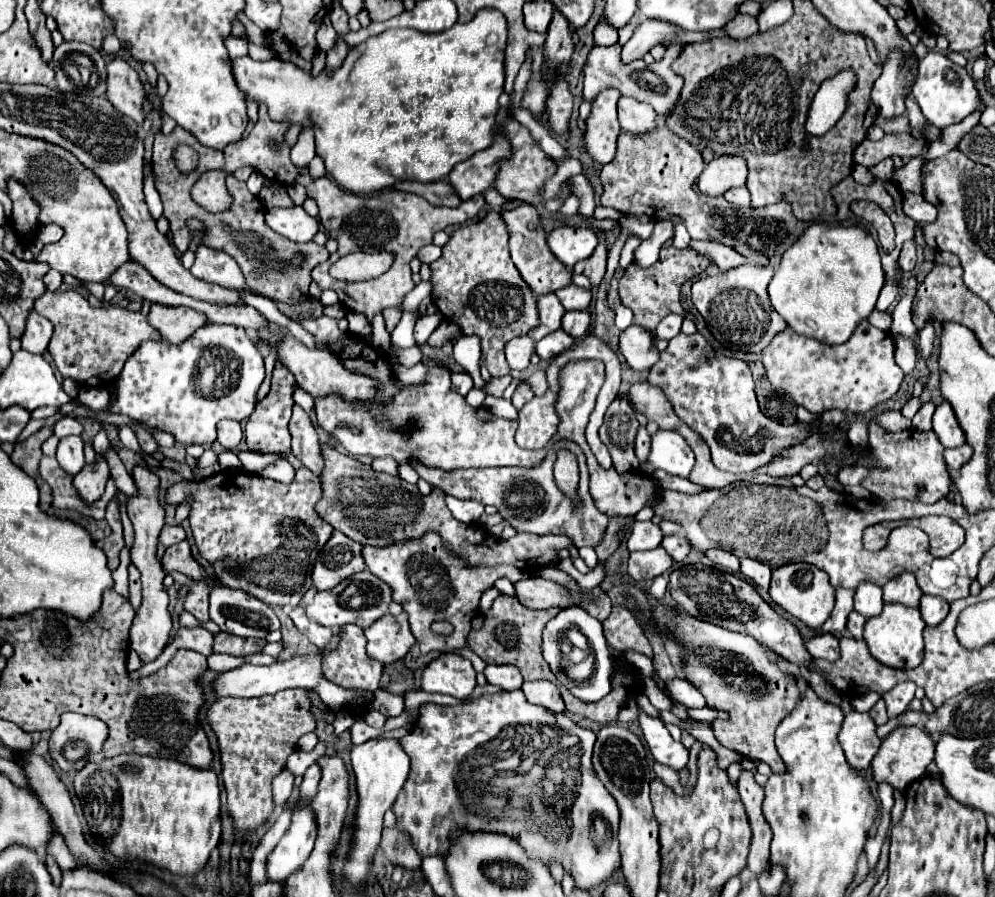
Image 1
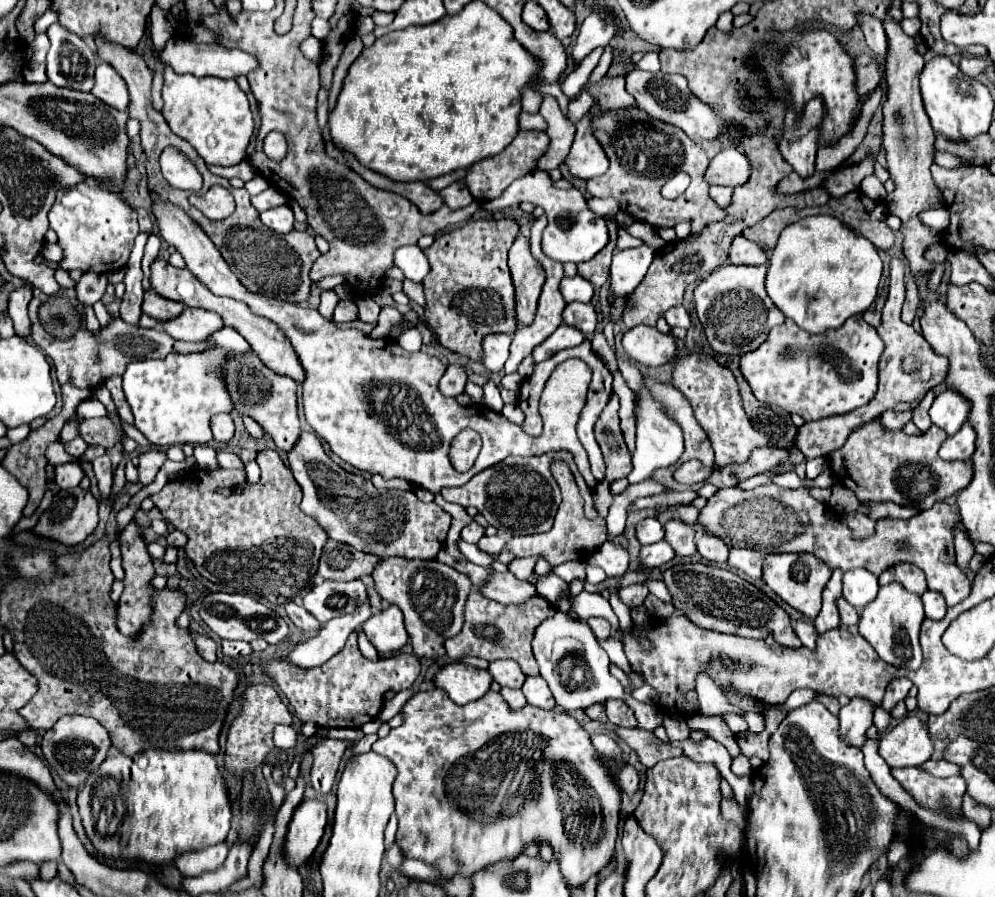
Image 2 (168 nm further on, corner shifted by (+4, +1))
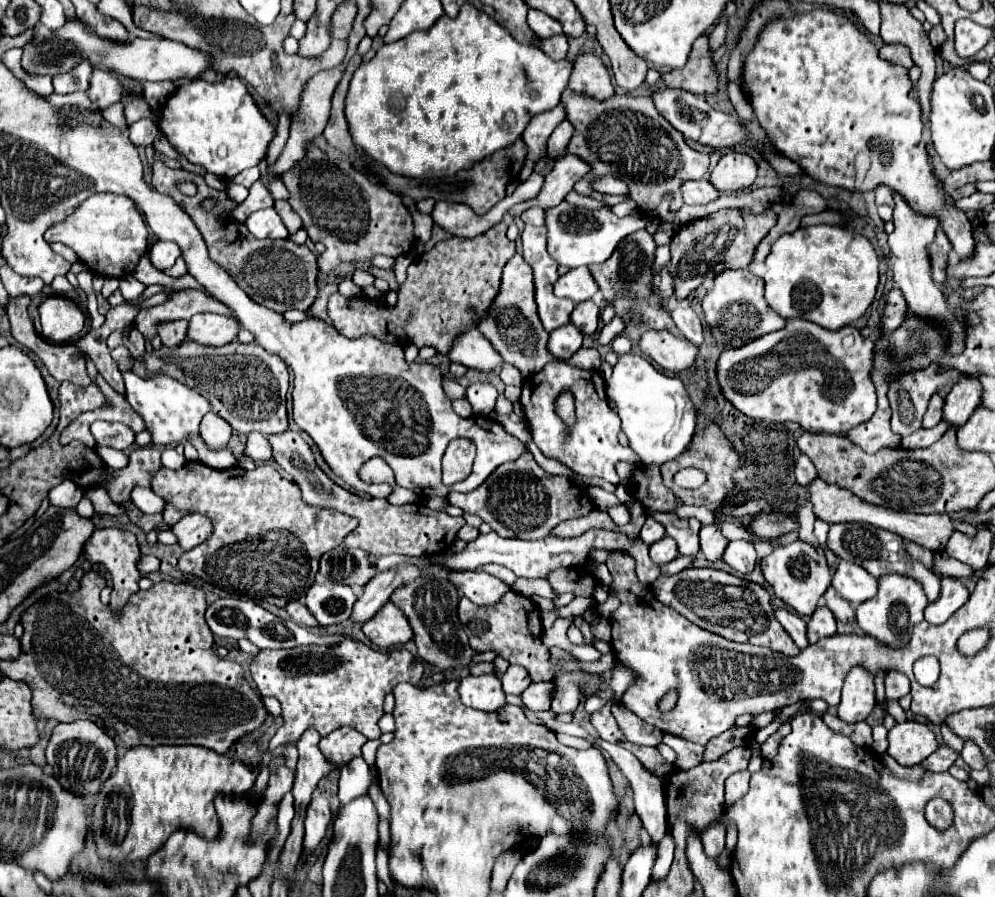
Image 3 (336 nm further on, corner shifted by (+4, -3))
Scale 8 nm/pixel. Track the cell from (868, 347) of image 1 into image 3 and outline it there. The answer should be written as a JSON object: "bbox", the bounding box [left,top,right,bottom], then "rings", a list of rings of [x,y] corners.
{"bbox":[718,319,876,433],"rings":[[[788,319],[786,327],[750,341],[750,345],[728,347],[718,357],[718,383],[722,395],[734,409],[754,421],[796,421],[804,431],[812,433],[846,433],[856,425],[868,421],[876,411],[876,391],[870,381],[874,359],[874,341],[864,339],[856,327],[842,327],[838,331],[822,329],[812,321]]]}

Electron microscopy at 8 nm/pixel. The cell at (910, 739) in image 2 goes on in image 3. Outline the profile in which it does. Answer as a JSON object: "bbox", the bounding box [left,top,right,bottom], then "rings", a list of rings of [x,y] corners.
{"bbox":[888,721,938,765],"rings":[[[902,721],[888,731],[888,755],[900,765],[918,765],[938,749],[934,731],[920,721]]]}

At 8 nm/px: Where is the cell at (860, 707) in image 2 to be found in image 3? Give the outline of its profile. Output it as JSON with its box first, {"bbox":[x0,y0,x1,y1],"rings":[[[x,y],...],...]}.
{"bbox":[838,667,876,723],"rings":[[[862,667],[850,669],[842,689],[842,701],[838,705],[838,717],[848,723],[864,721],[876,705],[874,677]]]}

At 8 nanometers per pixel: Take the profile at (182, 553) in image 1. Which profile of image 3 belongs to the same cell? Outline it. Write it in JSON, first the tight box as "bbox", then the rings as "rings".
{"bbox":[138,555,160,575],"rings":[[[142,555],[142,557],[138,559],[138,571],[140,571],[142,575],[154,573],[154,571],[158,571],[158,567],[160,567],[160,561],[158,561],[154,555]]]}

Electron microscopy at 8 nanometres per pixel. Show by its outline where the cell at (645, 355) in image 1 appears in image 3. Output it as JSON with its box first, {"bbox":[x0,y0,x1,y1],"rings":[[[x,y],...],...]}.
{"bbox":[640,331,698,373],"rings":[[[646,331],[640,341],[640,351],[656,361],[662,369],[680,373],[696,361],[698,347],[684,337],[674,337],[670,331]]]}

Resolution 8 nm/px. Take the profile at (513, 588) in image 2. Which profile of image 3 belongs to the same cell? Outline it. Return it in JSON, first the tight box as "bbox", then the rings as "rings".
{"bbox":[448,569,510,605],"rings":[[[482,569],[476,571],[450,571],[448,581],[458,589],[460,595],[468,597],[476,605],[494,605],[500,601],[502,593],[510,591],[506,583],[498,577],[484,573]]]}

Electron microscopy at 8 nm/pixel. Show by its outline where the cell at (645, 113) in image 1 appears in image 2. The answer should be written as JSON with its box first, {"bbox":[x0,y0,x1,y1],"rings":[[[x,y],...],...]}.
{"bbox":[586,77,636,111],"rings":[[[624,77],[616,79],[602,79],[598,85],[590,87],[586,85],[588,93],[598,99],[602,111],[614,111],[614,109],[628,109],[630,105],[636,105],[634,97],[624,89]]]}

